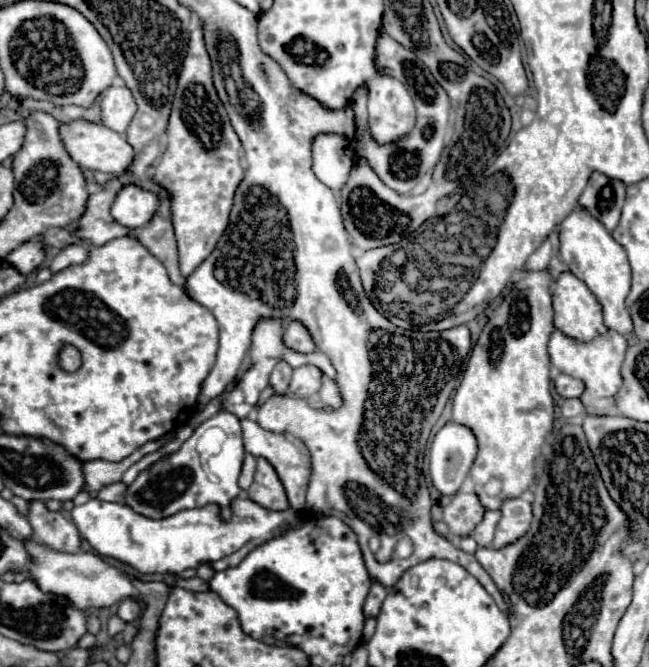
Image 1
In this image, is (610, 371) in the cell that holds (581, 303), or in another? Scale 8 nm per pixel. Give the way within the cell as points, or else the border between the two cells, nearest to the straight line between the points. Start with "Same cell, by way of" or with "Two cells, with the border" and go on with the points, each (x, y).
Two cells, with the border (555, 330), (559, 330), (559, 332), (572, 338), (575, 342), (585, 343), (591, 342), (593, 338), (598, 338), (601, 334), (605, 334), (608, 329)

